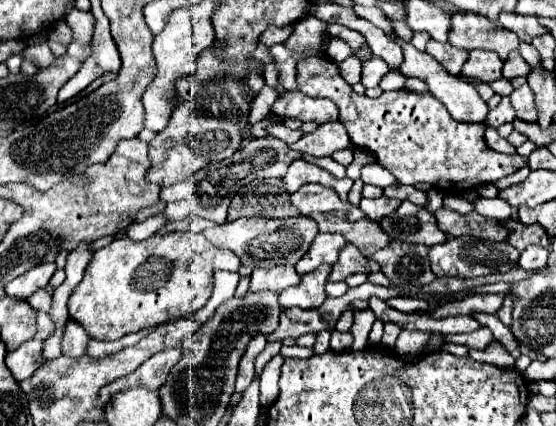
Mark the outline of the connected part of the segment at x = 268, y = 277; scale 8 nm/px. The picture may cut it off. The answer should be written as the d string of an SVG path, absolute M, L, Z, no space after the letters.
M274 266L274 268L254 268L250 276L250 292L272 290L280 292L284 288L296 286L300 276L296 274L294 266Z

